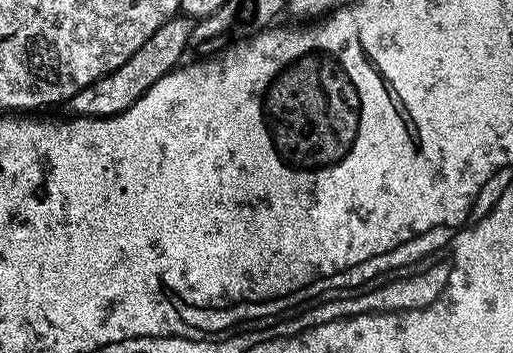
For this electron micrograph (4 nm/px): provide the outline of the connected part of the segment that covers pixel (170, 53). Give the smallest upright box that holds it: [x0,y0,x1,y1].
[68,16,194,118]

